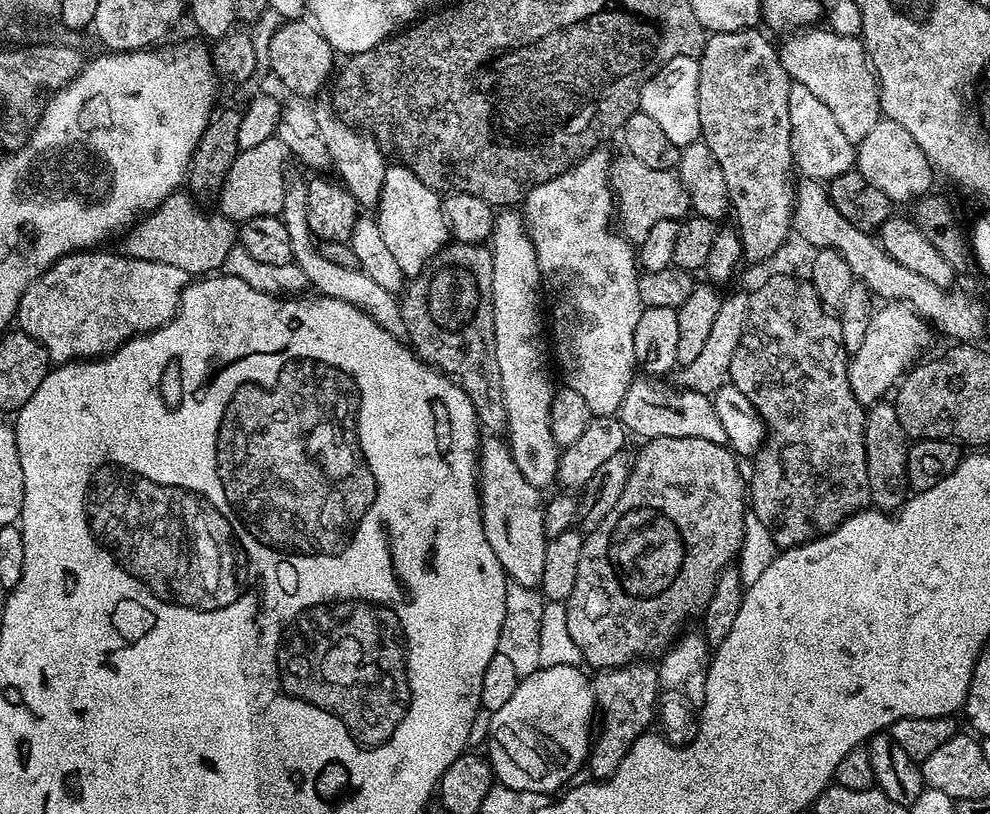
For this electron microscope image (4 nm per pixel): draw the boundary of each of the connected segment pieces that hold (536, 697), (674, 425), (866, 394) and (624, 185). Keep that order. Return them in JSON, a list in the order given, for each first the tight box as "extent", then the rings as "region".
[{"extent":[490,664,598,794],"region":[[[575,664],[549,668],[541,666],[536,672],[519,681],[514,694],[507,699],[506,706],[492,713],[490,744],[496,749],[493,750],[492,756],[490,755],[490,760],[495,771],[499,775],[501,772],[505,776],[503,779],[510,782],[510,787],[514,790],[556,794],[569,783],[567,780],[579,768],[585,767],[590,755],[590,741],[594,736],[594,713],[598,705],[593,685],[580,670]]]},{"extent":[618,378,729,445],"region":[[[658,378],[633,379],[622,406],[618,419],[629,433],[632,432],[644,440],[654,438],[706,438],[706,442],[727,445],[729,435],[722,426],[721,419],[715,413],[712,396],[703,396],[694,390],[671,386],[664,392],[664,383]]]},{"extent":[848,302,934,406],"region":[[[888,302],[880,307],[873,311],[866,338],[862,338],[862,346],[858,346],[848,362],[848,385],[854,398],[858,398],[858,402],[865,406],[883,401],[887,397],[884,395],[888,391],[889,395],[897,381],[925,355],[924,347],[934,337],[927,319],[916,313],[909,304]]]},{"extent":[612,154,690,245],"region":[[[627,154],[617,155],[612,162],[612,194],[614,197],[614,216],[619,231],[625,240],[640,245],[650,234],[650,226],[663,220],[679,221],[690,212],[688,194],[684,183],[675,171],[650,170],[650,166],[638,162],[638,158]]]}]

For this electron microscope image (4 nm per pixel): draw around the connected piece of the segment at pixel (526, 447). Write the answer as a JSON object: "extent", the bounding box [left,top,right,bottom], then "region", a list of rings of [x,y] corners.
{"extent":[490,210,562,490],"region":[[[516,210],[501,212],[504,213],[495,217],[492,226],[490,247],[494,266],[494,342],[498,350],[498,371],[502,373],[502,390],[508,414],[506,443],[526,480],[536,489],[544,490],[547,484],[557,483],[556,471],[562,449],[554,442],[554,434],[550,434],[554,372],[550,367],[550,348],[546,343],[546,320],[540,317],[542,281],[536,251],[523,215]]]}

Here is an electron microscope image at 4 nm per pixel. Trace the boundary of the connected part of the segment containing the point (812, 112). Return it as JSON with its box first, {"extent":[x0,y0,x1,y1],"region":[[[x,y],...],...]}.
{"extent":[788,82,856,182],"region":[[[792,82],[788,86],[788,110],[792,162],[801,177],[827,182],[853,171],[856,163],[854,142],[842,134],[842,126],[834,122],[834,114],[830,114],[826,102],[818,102],[818,97],[806,90],[806,86]]]}

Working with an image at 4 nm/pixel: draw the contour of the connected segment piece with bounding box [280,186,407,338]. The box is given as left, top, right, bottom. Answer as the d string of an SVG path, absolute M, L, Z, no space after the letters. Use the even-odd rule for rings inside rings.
M290 186L288 188L286 198L283 200L283 210L280 217L286 226L286 230L289 231L293 263L301 266L306 273L309 285L313 289L316 288L319 295L344 300L356 308L362 308L368 316L374 318L388 333L401 338L407 335L399 299L395 295L384 290L362 269L338 266L338 264L330 262L321 255L319 247L312 244L314 243L314 237L309 230L308 193L305 187Z

